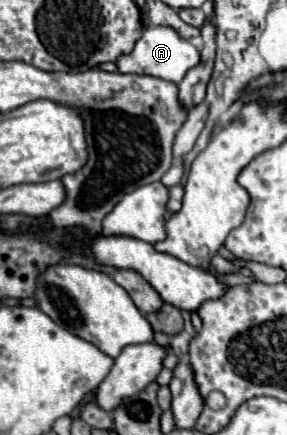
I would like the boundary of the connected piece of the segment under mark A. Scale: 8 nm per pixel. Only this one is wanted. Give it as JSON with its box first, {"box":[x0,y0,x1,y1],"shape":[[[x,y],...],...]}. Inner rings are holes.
{"box":[117,26,201,84],"shape":[[[149,26],[143,30],[143,36],[137,40],[133,52],[129,56],[121,56],[117,60],[117,66],[119,66],[119,72],[125,72],[125,74],[147,74],[147,76],[155,76],[155,78],[163,78],[179,84],[185,72],[197,66],[199,62],[201,62],[199,50],[179,32],[175,32],[171,26]]]}

